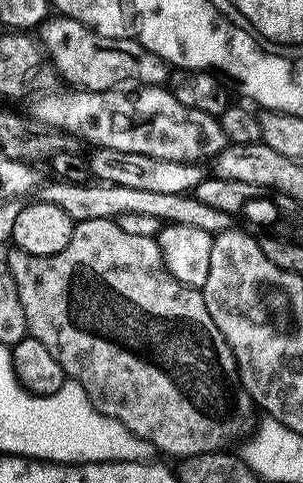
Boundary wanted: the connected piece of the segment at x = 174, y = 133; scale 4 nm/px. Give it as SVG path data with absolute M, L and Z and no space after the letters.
M142 86L133 96L125 89L112 91L83 91L80 89L65 89L69 91L49 91L41 95L33 103L33 115L42 123L42 128L52 129L66 136L78 135L81 139L93 143L94 148L123 149L123 153L143 153L147 157L159 157L167 161L180 163L197 163L201 159L210 160L218 155L227 145L223 129L217 124L214 116L199 113L199 109L187 109L175 101L175 97L164 86Z

